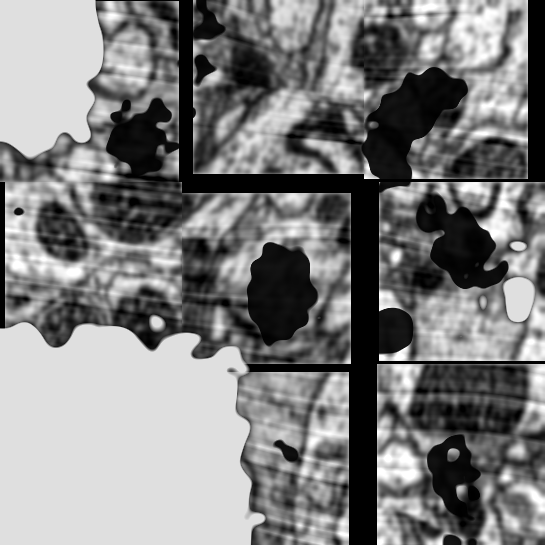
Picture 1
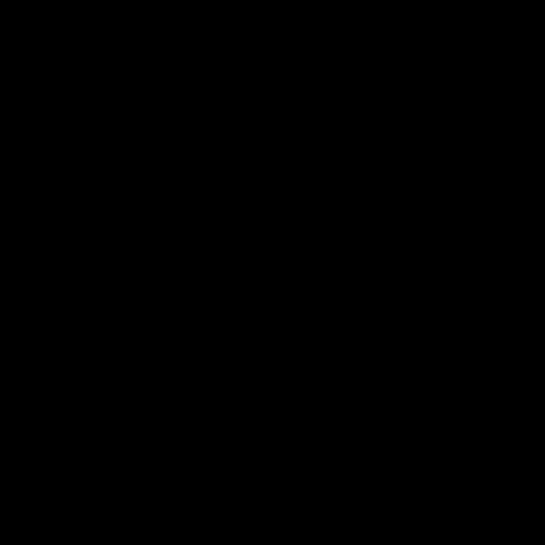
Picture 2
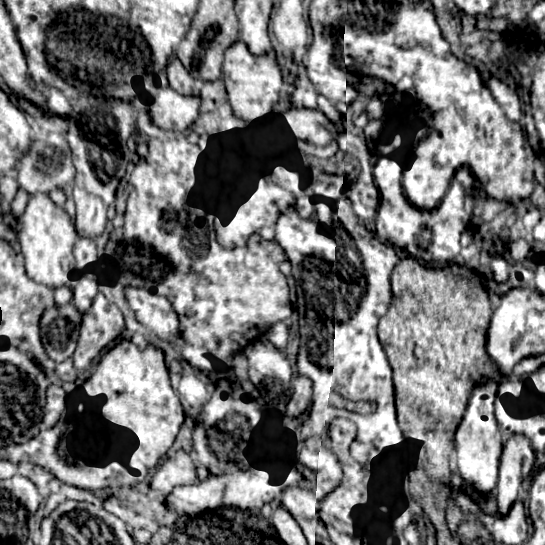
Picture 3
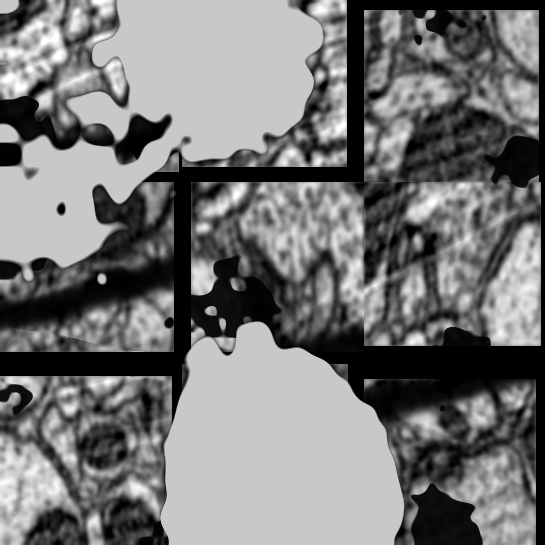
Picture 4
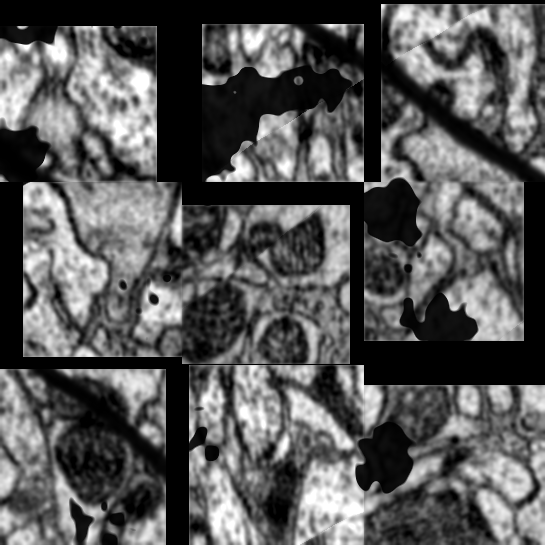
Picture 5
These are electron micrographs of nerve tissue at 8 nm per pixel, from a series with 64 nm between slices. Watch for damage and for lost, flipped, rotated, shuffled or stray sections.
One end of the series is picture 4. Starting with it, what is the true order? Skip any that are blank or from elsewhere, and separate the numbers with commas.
4, 5, 3, 1

